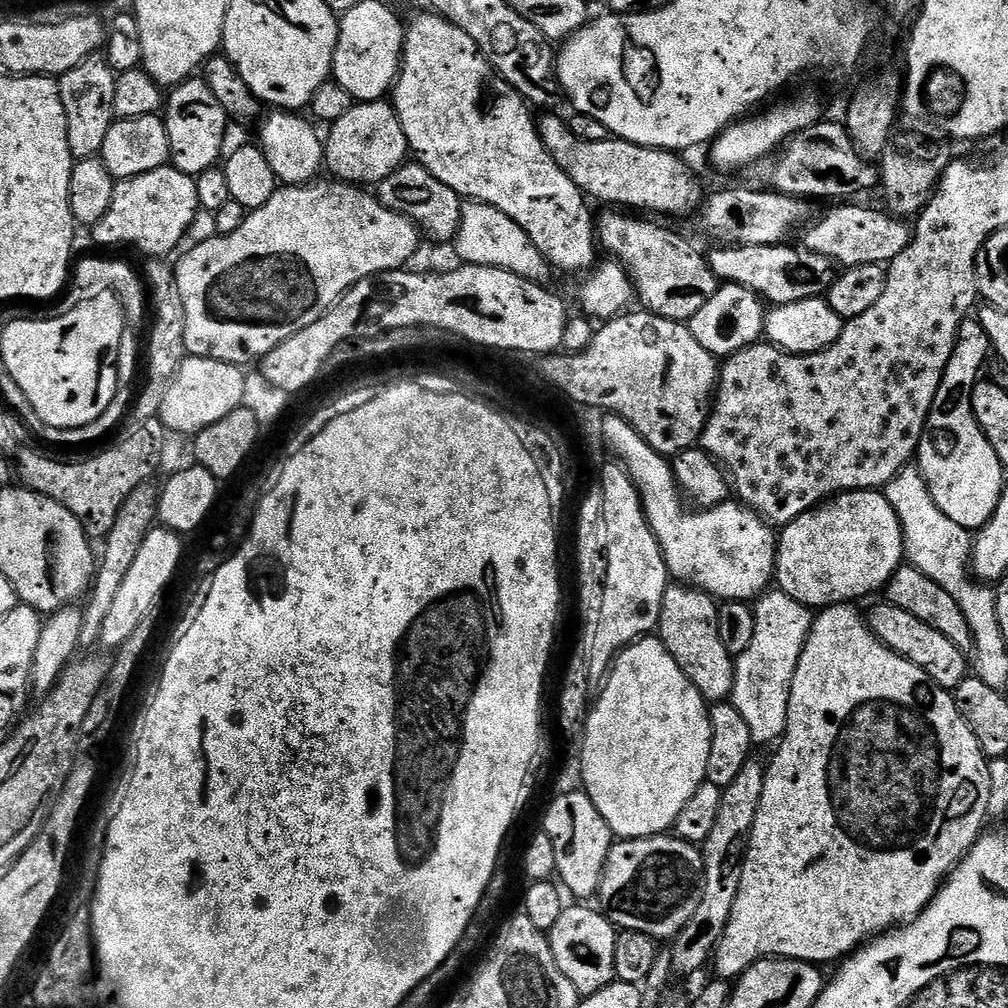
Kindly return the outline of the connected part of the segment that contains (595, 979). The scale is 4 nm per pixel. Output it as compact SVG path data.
M565 907L558 922L554 922L551 932L548 933L548 941L554 954L554 962L558 962L558 970L562 970L566 978L570 978L570 986L574 986L574 990L579 992L581 997L586 997L602 990L616 979L614 946L618 929L595 907L576 907L580 908Z

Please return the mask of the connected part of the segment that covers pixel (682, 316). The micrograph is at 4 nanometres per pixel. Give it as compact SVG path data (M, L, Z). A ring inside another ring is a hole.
M604 210L595 221L596 238L601 249L608 251L611 259L621 263L632 279L637 301L645 311L676 323L685 323L698 314L706 302L717 292L720 282L710 270L707 259L692 249L688 240L683 240L668 228L655 228L640 220L627 220L615 216L615 211Z

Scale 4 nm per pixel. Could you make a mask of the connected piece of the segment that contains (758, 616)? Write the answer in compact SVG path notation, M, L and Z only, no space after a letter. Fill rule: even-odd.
M769 590L754 604L754 639L741 656L735 657L736 673L730 703L742 714L753 745L775 745L786 730L790 686L798 658L812 629L813 609L800 605L779 590Z

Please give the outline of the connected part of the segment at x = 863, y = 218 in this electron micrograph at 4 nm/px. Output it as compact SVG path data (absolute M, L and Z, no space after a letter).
M844 202L839 206L829 207L832 209L803 233L803 247L817 256L832 261L833 265L841 269L867 264L891 264L894 258L898 258L898 254L902 254L902 250L906 250L906 246L912 240L913 229L909 221L884 210L875 212L872 208L863 208L856 203L860 202Z

